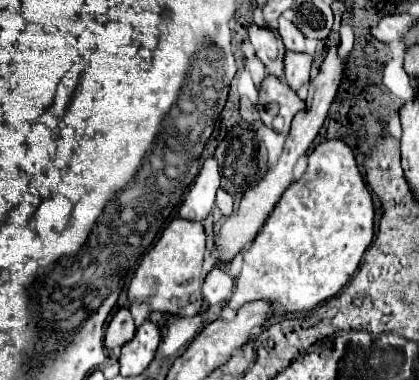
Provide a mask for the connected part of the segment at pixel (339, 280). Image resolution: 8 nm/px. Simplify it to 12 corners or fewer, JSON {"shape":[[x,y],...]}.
{"shape":[[323,141],[245,251],[239,309],[311,311],[375,235],[353,149]]}

